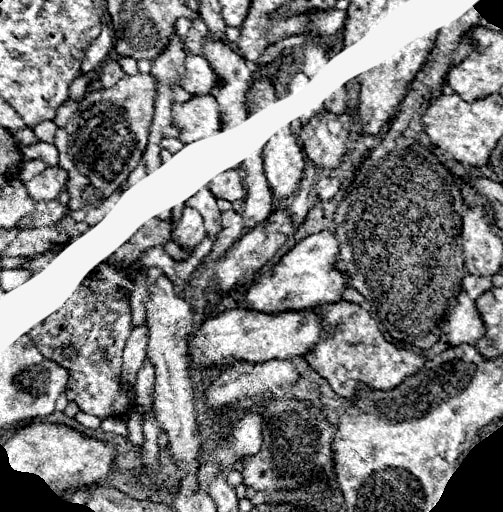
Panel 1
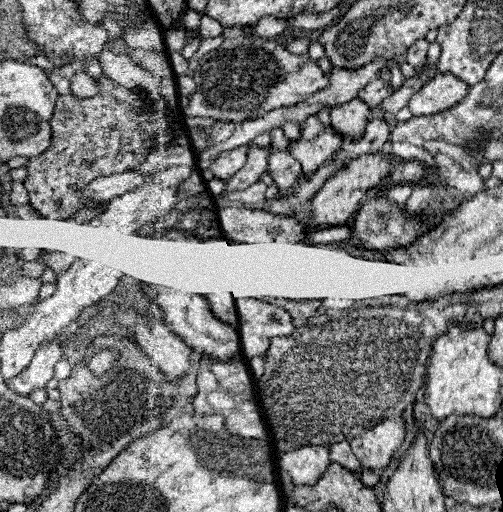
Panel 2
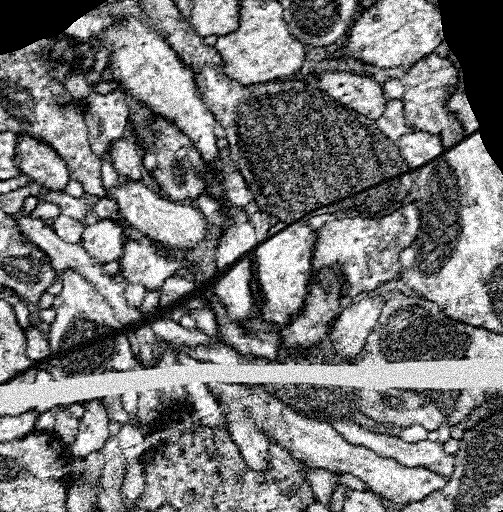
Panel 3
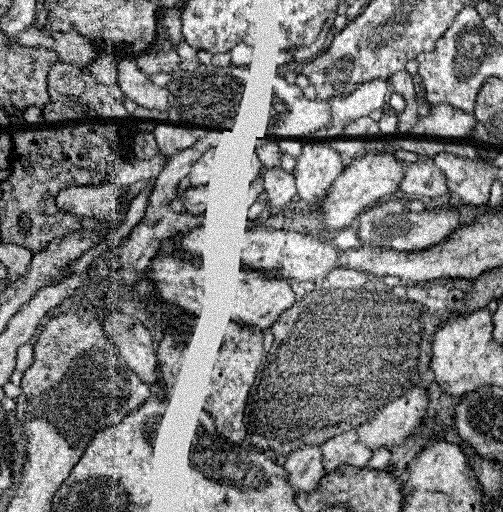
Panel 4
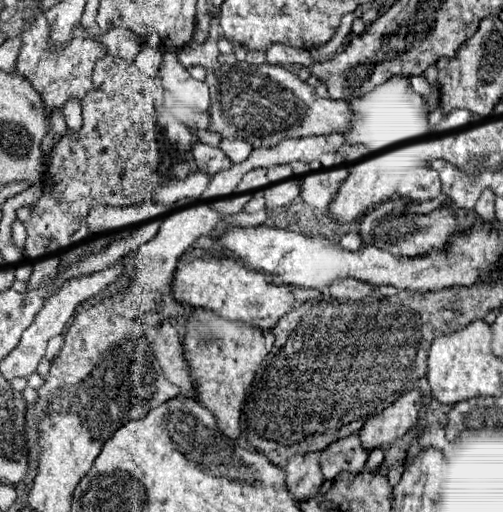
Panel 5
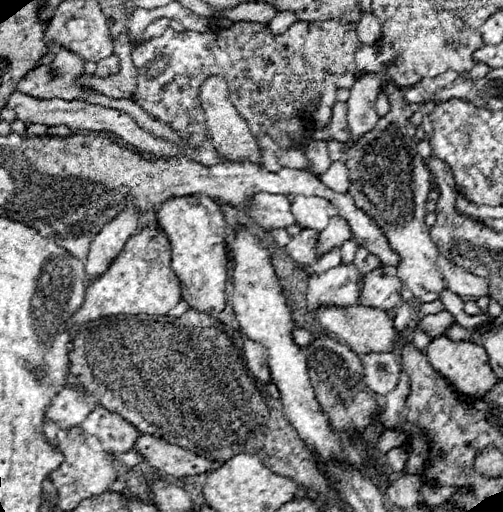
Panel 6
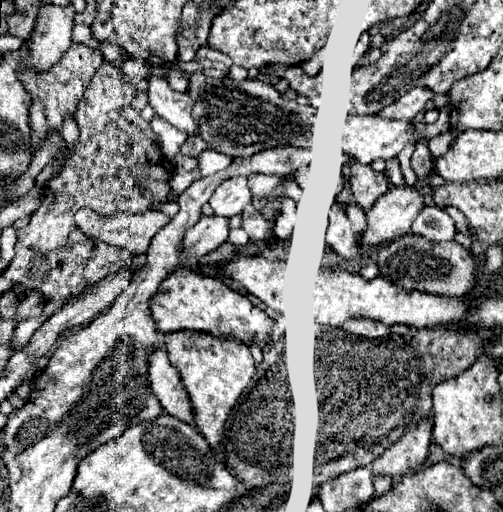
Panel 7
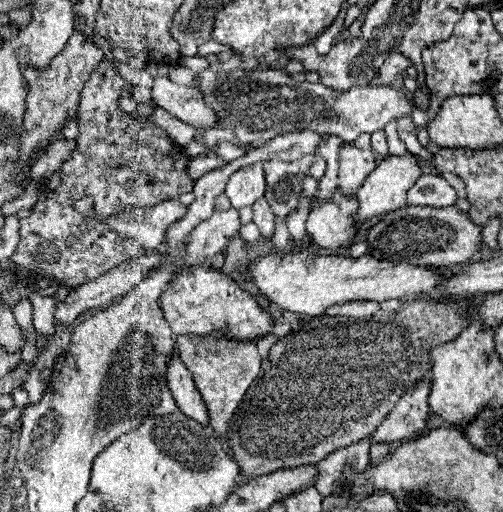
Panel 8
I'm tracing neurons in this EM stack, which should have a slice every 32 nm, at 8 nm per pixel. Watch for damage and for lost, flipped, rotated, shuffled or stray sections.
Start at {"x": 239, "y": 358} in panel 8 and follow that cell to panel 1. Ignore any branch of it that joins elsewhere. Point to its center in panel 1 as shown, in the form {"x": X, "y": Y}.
{"x": 351, "y": 340}

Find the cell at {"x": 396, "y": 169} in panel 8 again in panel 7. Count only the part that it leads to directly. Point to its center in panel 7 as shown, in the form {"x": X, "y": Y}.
{"x": 392, "y": 216}

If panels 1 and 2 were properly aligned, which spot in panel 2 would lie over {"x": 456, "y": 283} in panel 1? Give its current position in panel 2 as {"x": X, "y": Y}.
{"x": 334, "y": 437}

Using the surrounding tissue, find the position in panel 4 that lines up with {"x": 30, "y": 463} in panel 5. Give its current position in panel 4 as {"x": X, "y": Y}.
{"x": 10, "y": 473}

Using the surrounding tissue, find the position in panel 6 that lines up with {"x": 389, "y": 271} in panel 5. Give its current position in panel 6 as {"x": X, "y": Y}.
{"x": 292, "y": 382}

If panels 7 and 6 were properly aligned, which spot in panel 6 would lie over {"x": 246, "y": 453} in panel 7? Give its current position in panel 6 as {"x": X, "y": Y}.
{"x": 90, "y": 347}

